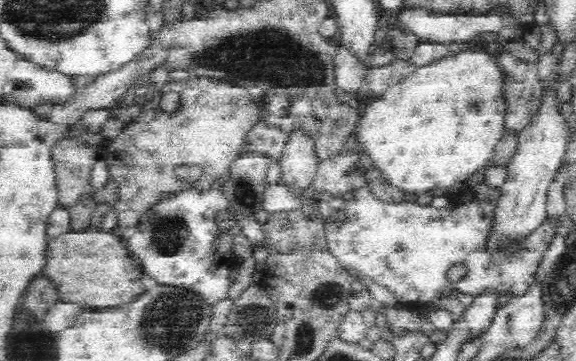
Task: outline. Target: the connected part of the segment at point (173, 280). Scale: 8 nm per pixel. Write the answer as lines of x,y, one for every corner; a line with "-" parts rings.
221,189
181,190
176,194
165,194
161,202
143,216
139,226
130,231
124,240
131,258
139,262
142,272
157,281
159,285
169,286
177,291
195,293
205,305
213,307
228,298
232,283
230,270
235,264
232,237
221,232
215,223
217,212
227,210
241,225
242,233
247,236
253,247
263,246
265,231
254,216
243,216
229,208
228,200

